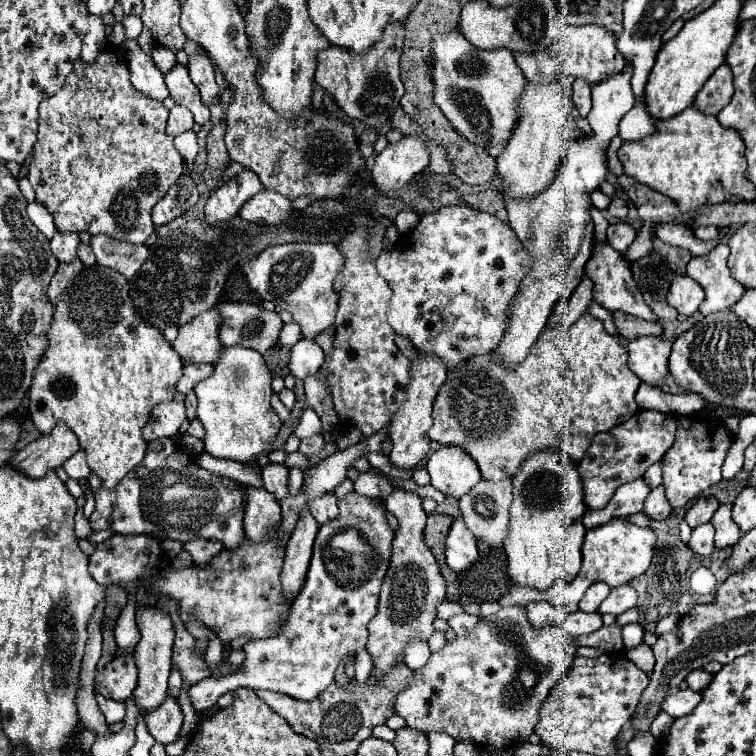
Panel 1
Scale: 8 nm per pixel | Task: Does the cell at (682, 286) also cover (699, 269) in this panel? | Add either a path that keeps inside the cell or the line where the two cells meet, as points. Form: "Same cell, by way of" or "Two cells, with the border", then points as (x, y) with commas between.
Two cells, with the border (687, 275), (691, 277), (691, 279), (694, 279), (705, 290), (705, 300), (703, 301), (703, 303), (701, 303), (701, 306), (699, 307), (699, 312)

